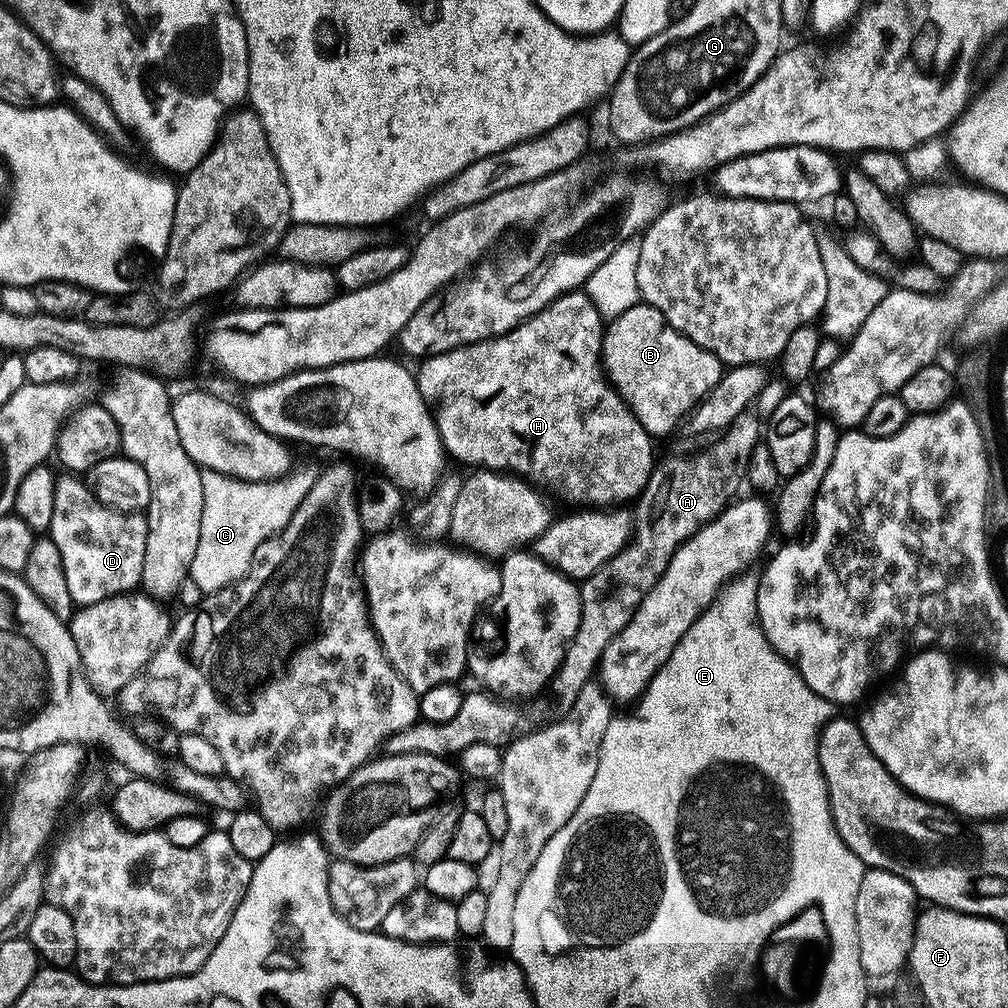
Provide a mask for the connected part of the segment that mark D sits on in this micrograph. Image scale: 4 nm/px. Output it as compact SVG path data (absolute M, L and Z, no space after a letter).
M61 479L54 494L54 514L50 539L58 546L58 554L62 554L62 566L66 570L66 582L70 585L70 596L73 605L83 606L102 602L111 596L123 596L141 587L142 558L146 554L146 534L148 521L143 515L116 512L98 502L95 492L83 479Z

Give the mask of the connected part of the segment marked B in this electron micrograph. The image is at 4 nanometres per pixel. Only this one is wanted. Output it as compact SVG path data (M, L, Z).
M638 302L611 317L604 330L600 358L609 384L653 438L668 436L700 401L718 386L726 366L666 322L662 310Z

